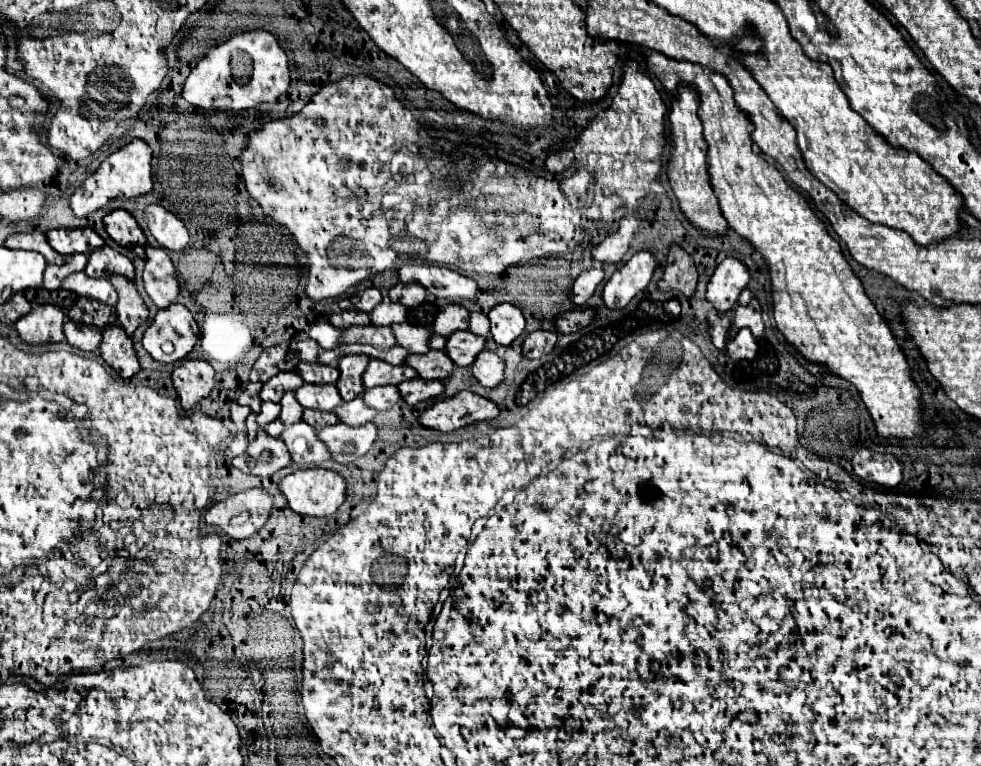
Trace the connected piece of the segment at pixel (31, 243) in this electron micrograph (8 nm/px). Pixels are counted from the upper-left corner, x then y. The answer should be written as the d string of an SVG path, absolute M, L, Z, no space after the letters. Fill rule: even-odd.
M16 233L16 235L10 235L4 243L6 247L12 247L12 249L28 249L28 251L38 251L46 257L48 263L54 263L56 261L56 251L48 245L46 241L46 235L44 233Z

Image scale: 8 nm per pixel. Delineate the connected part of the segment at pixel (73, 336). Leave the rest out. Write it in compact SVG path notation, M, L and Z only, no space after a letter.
M70 319L64 323L64 335L70 345L82 351L98 351L102 341L100 329L92 329L92 325L84 325L84 323L74 323Z

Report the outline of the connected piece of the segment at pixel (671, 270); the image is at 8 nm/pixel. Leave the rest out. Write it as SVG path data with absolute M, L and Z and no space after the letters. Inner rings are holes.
M674 243L670 247L666 271L664 271L662 281L658 283L658 289L668 291L670 287L670 289L682 291L686 297L692 297L696 283L698 283L698 269L692 255L688 255L680 245Z

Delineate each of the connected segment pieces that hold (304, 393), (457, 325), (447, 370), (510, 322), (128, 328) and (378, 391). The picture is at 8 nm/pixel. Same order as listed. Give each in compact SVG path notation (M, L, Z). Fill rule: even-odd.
M304 383L296 391L296 399L306 409L320 409L320 411L334 411L342 403L342 397L340 397L336 385L308 385L308 383Z
M452 303L452 305L446 305L438 313L432 329L434 329L434 333L448 337L448 335L456 333L458 329L468 329L468 317L470 317L470 311L466 307Z
M446 351L410 355L406 359L406 365L414 367L418 371L418 377L424 377L424 379L444 379L444 377L452 375L452 371L454 371L454 361L448 357Z
M500 303L488 313L492 323L492 337L500 345L510 345L526 327L524 315L510 303Z
M112 275L110 281L118 293L118 303L116 303L118 323L124 327L124 331L128 335L132 335L136 331L136 327L148 319L148 307L142 301L142 297L138 295L132 281L128 281L122 275Z
M380 385L376 389L372 387L362 397L364 397L364 401L368 405L374 405L374 409L378 409L378 411L390 409L390 407L394 407L402 399L402 395L400 395L396 385Z

